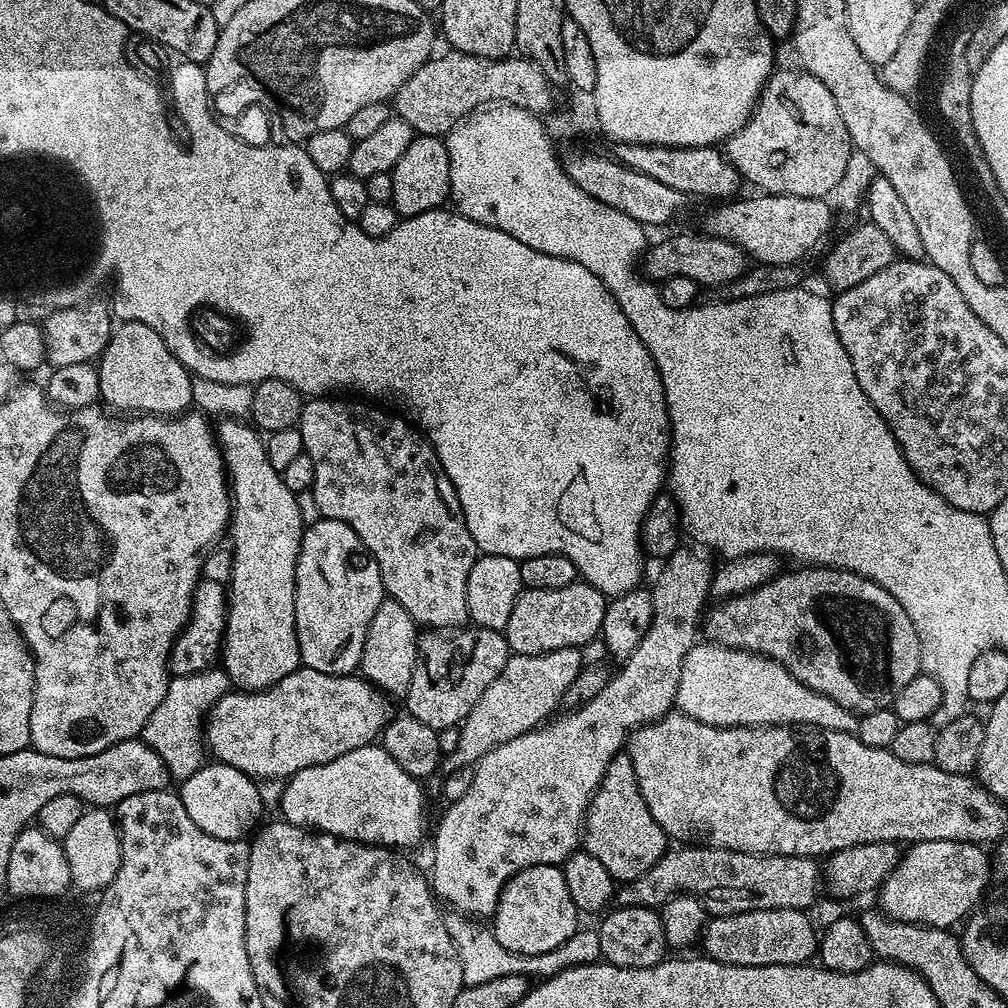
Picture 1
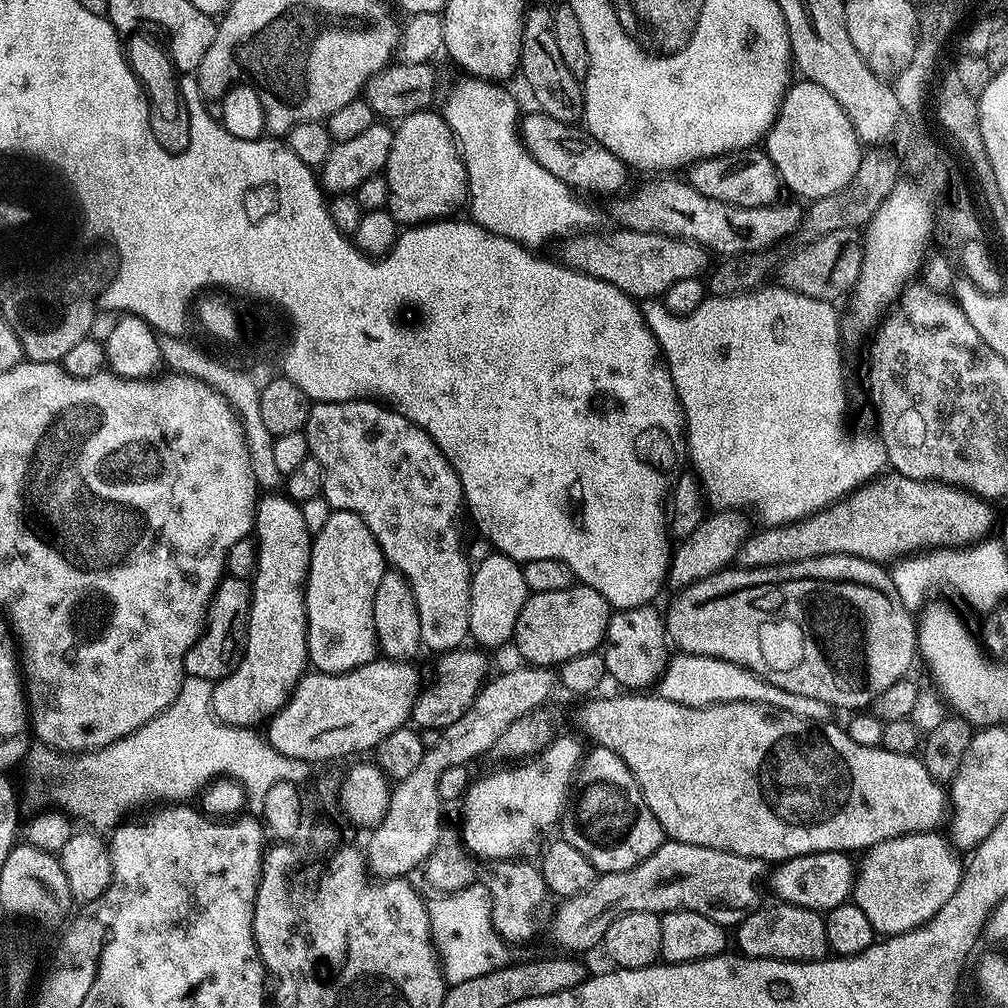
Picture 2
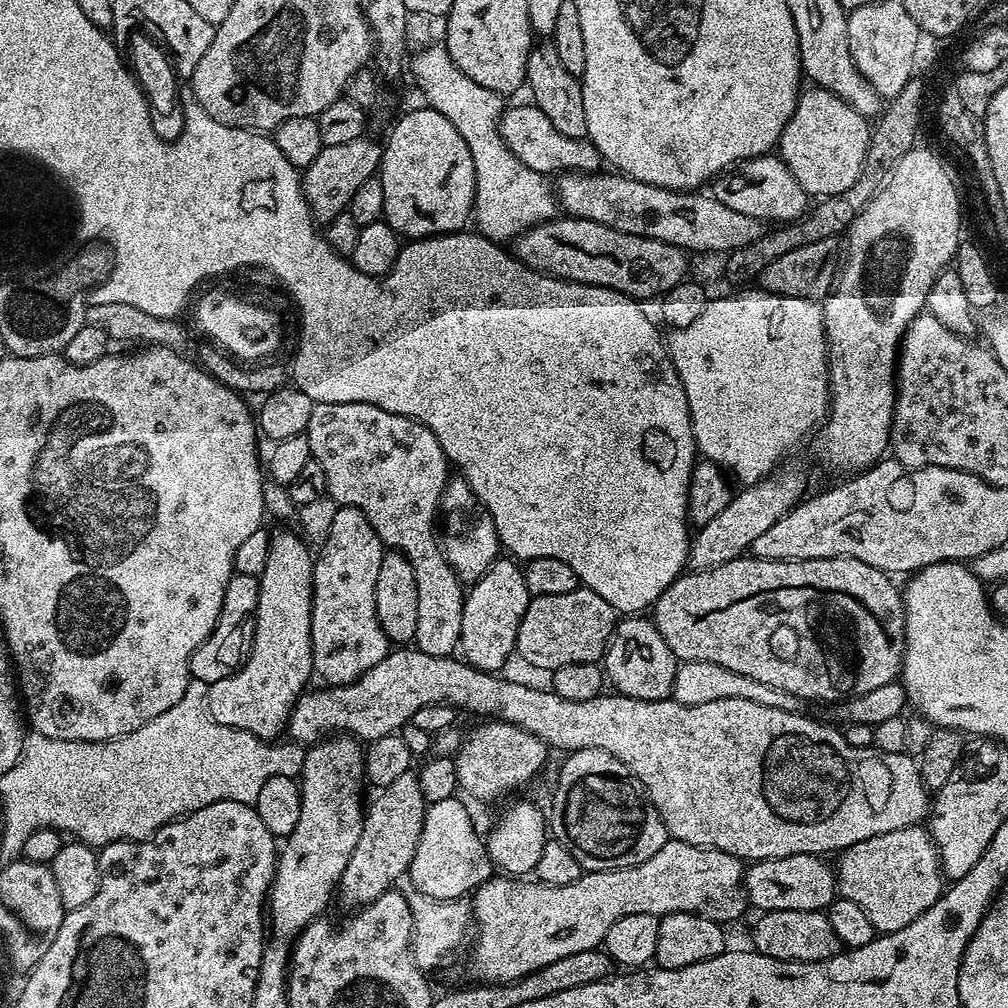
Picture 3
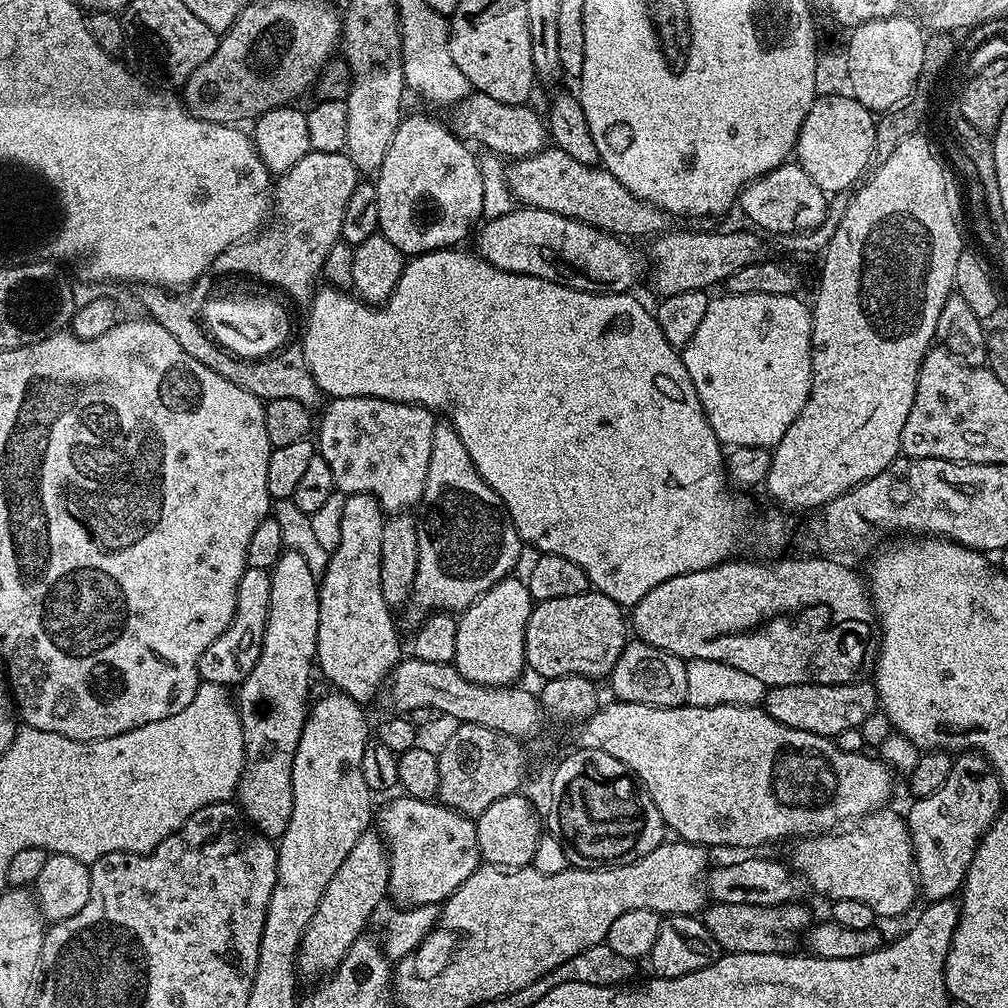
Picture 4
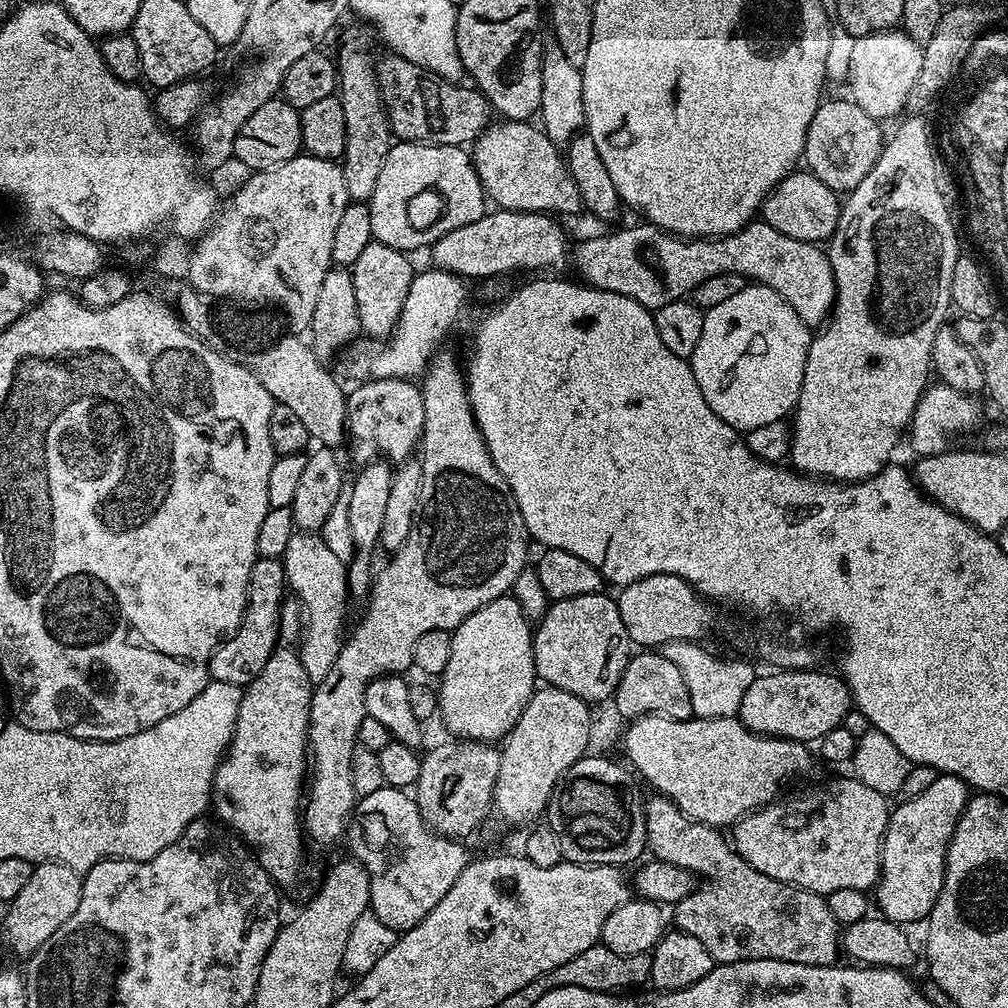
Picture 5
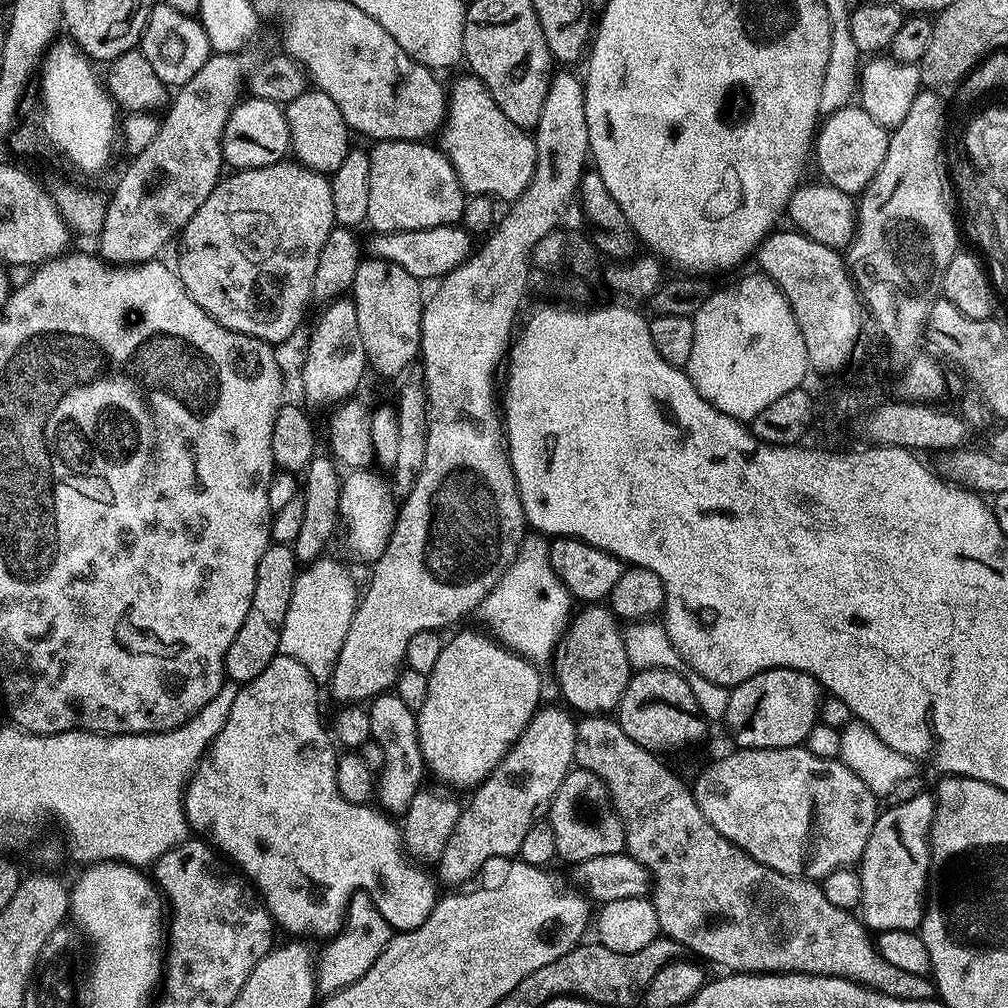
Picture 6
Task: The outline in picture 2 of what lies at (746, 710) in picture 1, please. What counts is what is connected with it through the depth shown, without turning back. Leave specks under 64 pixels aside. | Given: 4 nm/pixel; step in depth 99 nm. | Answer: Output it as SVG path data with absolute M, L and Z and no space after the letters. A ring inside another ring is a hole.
M689 652L673 655L664 668L664 675L658 681L658 694L670 702L678 702L682 706L709 708L712 704L729 704L730 702L754 702L769 704L796 716L806 716L810 720L823 721L829 715L828 705L814 698L802 698L798 694L790 694L778 686L768 684L755 676L748 668L738 666L734 662L720 660L717 656L695 656Z

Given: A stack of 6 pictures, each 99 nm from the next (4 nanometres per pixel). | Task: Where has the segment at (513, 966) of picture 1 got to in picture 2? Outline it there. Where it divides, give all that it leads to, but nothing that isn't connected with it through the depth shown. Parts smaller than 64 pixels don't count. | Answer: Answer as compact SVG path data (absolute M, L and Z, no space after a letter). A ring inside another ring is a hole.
M473 882L455 892L432 888L424 896L428 917L444 979L449 985L467 982L470 978L482 978L510 962L509 945L495 932L491 922L491 894L484 882Z

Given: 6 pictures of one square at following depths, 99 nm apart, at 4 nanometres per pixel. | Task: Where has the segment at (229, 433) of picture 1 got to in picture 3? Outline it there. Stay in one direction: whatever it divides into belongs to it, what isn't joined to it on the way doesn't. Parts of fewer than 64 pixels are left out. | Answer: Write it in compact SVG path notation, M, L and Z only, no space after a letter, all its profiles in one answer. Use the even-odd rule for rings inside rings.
M292 532L275 533L272 536L272 545L270 546L270 559L266 562L266 570L260 575L260 594L258 596L258 610L256 611L256 629L254 630L254 642L246 662L230 678L222 678L222 682L214 682L208 685L208 712L219 724L225 724L231 728L241 728L247 732L253 732L260 740L269 742L275 741L279 732L283 733L288 727L288 719L292 716L292 708L299 702L309 687L308 679L313 679L314 669L312 666L312 566L314 563L314 552L306 543L303 535Z

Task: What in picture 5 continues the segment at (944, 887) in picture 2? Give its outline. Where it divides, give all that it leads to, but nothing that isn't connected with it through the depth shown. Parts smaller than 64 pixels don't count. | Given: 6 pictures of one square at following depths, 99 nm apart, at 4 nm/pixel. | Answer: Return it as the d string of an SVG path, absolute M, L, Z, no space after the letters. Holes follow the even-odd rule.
M855 778L832 780L825 788L816 788L805 796L796 796L785 804L780 803L773 802L757 808L737 820L731 829L731 843L747 864L778 882L817 892L825 898L834 890L868 892L875 889L880 879L882 842L890 815L889 801L878 794L878 790L870 790L870 786Z

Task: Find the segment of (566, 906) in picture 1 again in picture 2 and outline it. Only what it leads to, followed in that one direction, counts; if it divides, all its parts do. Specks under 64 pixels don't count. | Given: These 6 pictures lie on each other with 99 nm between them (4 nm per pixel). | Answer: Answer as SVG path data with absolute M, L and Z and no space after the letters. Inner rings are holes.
M505 860L493 863L484 883L491 894L491 922L505 943L515 946L532 939L546 920L544 912L550 893L539 867L526 860Z

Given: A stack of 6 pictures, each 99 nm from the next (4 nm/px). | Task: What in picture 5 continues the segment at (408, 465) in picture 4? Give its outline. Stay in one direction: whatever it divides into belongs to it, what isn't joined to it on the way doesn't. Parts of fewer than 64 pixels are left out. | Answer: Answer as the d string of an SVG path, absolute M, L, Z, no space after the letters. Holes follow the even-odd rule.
M378 378L355 385L348 397L347 439L352 440L352 456L363 466L377 458L403 462L417 451L424 434L424 407L421 385L412 380ZM413 451L413 452L412 452ZM389 456L389 457L388 457Z

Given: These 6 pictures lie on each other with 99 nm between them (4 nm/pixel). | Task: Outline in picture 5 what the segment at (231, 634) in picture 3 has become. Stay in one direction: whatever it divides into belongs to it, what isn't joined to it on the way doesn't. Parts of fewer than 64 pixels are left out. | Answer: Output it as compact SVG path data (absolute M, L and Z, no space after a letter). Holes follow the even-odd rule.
M261 556L254 562L250 570L250 582L248 583L248 601L242 622L238 630L229 636L224 643L212 651L212 657L208 663L208 674L213 681L220 684L229 684L237 690L243 689L258 674L266 662L276 652L280 639L280 611L286 599L286 585L288 579L284 573L284 562L280 558L266 558Z

